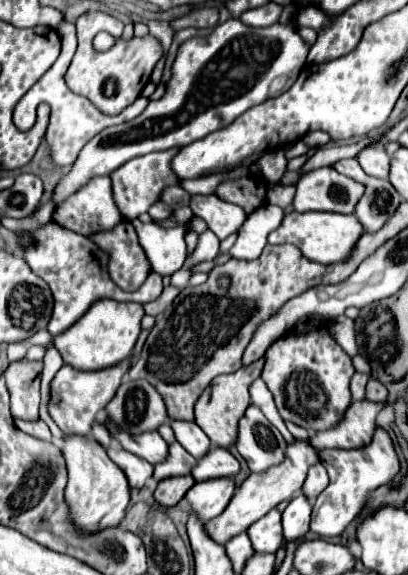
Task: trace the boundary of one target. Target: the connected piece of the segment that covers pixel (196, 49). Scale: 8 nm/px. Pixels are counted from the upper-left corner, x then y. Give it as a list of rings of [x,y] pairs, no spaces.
[[[236,18],[216,26],[206,38],[186,40],[172,66],[172,78],[166,84],[166,94],[160,100],[150,100],[146,110],[120,126],[110,126],[96,134],[80,152],[72,170],[60,178],[52,192],[52,200],[60,206],[96,176],[110,176],[128,160],[166,150],[172,146],[188,146],[210,132],[216,132],[234,122],[254,104],[262,104],[270,96],[280,96],[294,84],[298,72],[306,64],[308,46],[300,40],[290,24],[272,24],[268,28],[250,28]]]

